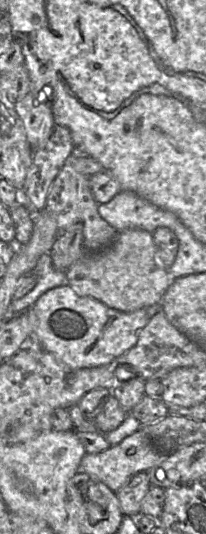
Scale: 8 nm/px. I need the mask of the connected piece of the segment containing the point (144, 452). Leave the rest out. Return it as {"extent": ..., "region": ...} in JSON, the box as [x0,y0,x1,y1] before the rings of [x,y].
{"extent":[79,429,165,492],"region":[[[139,429],[132,435],[126,437],[119,444],[108,448],[97,454],[85,454],[82,458],[79,472],[87,473],[94,476],[113,492],[120,490],[125,483],[135,474],[146,472],[158,464],[165,456],[160,453],[154,446],[151,438],[145,431]]]}

